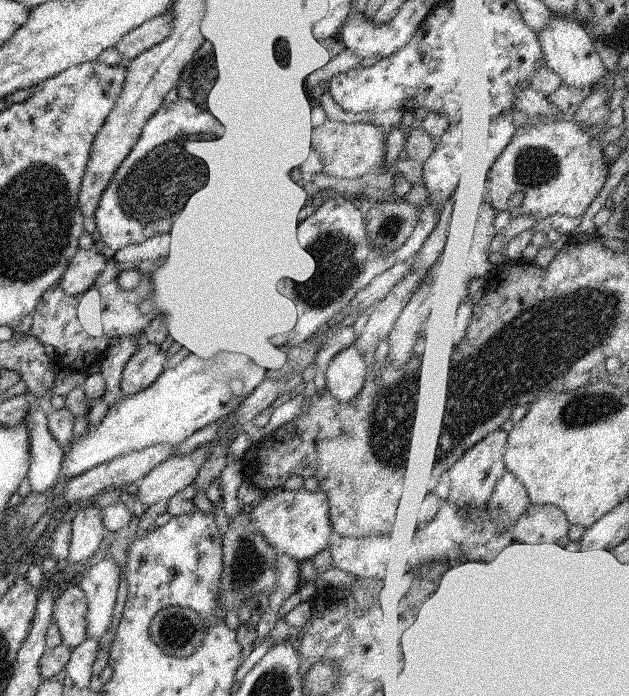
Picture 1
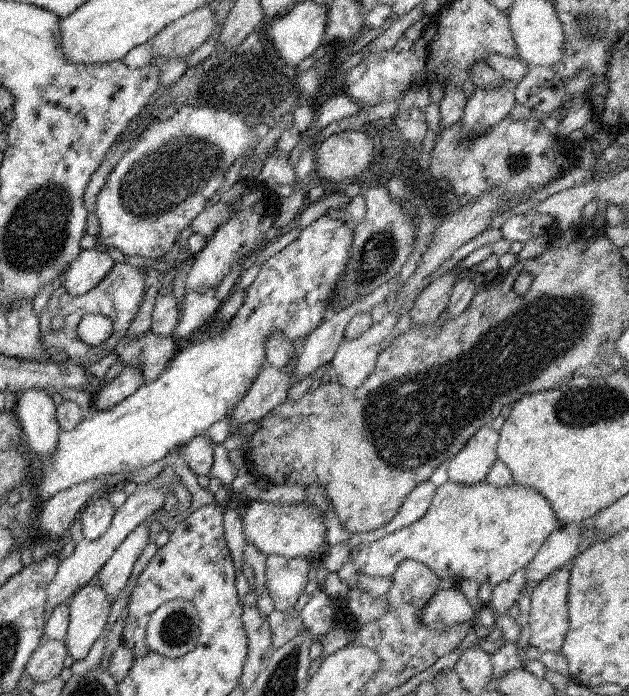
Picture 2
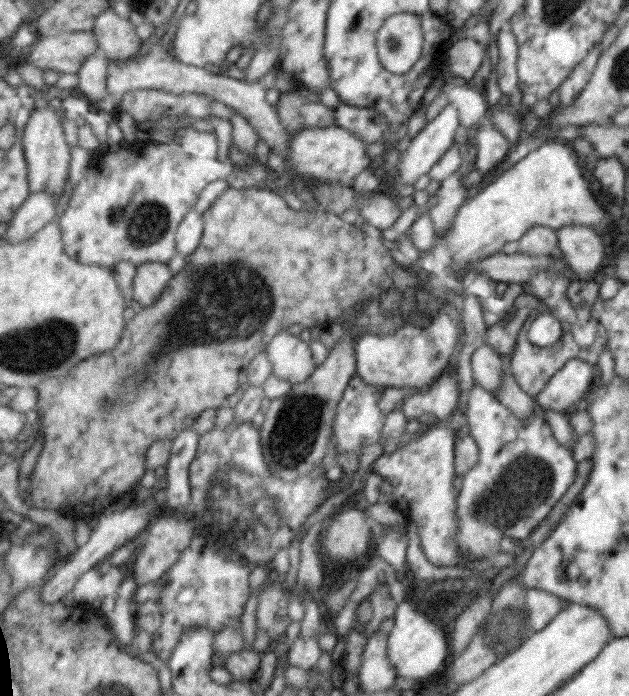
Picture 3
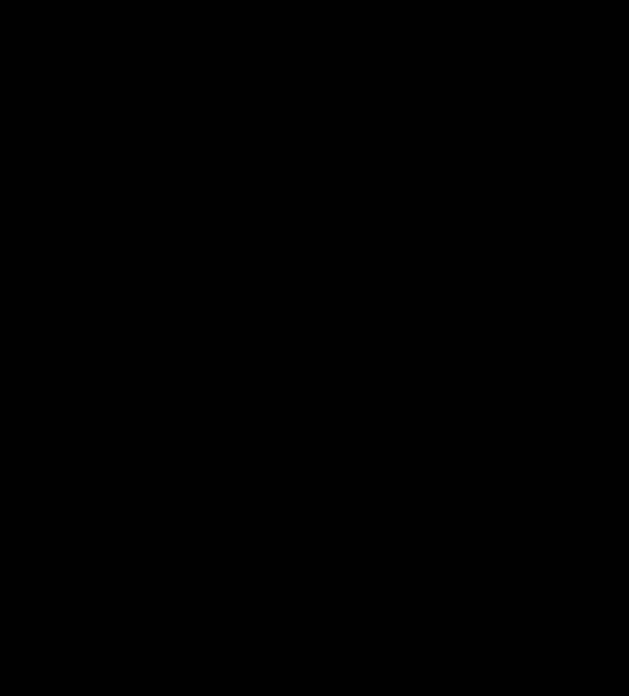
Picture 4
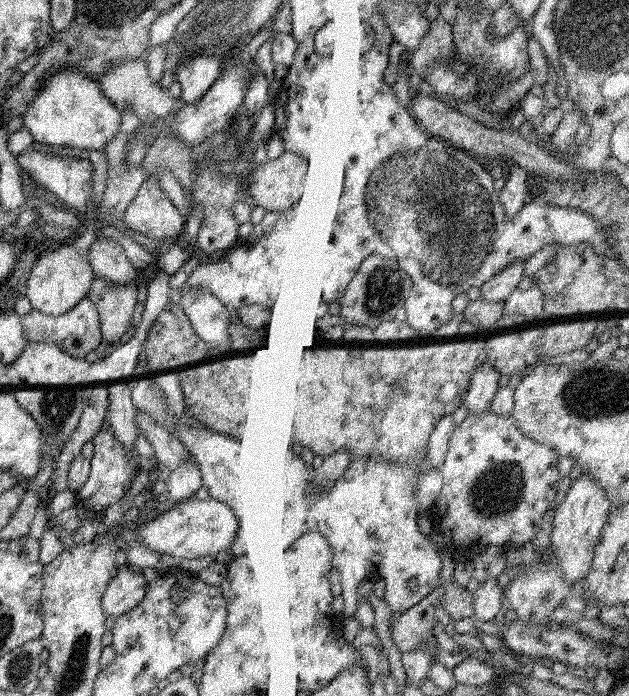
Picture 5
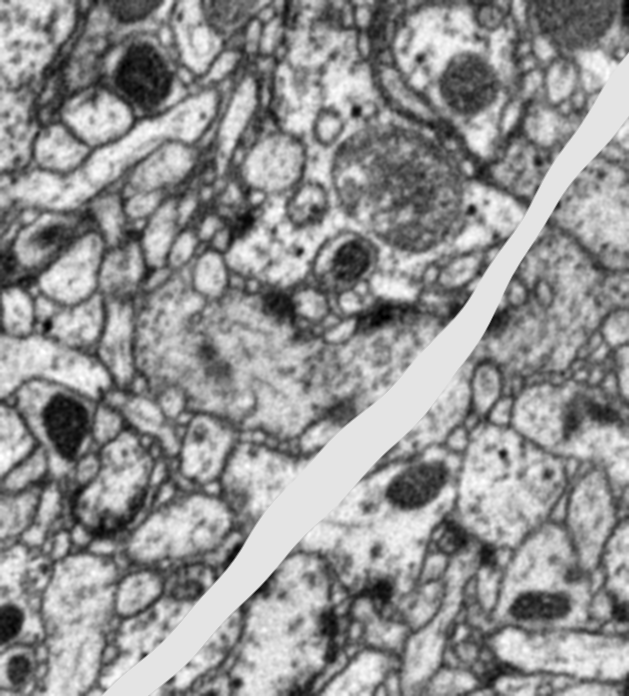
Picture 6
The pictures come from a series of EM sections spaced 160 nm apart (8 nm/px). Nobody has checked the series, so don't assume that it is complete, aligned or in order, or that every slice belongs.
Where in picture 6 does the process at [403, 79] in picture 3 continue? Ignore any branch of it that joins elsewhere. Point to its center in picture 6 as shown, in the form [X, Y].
[148, 642]

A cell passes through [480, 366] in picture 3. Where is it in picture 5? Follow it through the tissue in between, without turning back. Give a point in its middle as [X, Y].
[109, 260]

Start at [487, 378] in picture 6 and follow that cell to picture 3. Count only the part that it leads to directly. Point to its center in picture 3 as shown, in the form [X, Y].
[150, 278]

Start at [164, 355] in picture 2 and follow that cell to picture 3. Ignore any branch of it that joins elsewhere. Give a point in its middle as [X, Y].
[502, 336]

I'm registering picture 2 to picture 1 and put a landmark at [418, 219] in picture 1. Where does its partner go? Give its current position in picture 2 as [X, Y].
[429, 220]

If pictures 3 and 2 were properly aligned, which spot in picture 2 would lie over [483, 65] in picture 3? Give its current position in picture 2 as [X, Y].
[90, 592]

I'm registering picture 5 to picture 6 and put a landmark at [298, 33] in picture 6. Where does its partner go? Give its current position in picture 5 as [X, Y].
[305, 51]

